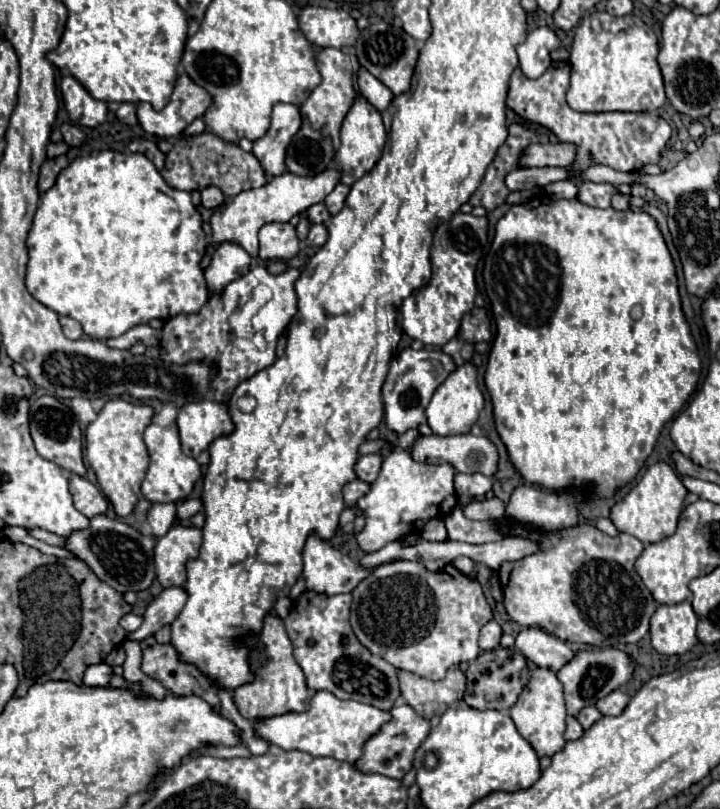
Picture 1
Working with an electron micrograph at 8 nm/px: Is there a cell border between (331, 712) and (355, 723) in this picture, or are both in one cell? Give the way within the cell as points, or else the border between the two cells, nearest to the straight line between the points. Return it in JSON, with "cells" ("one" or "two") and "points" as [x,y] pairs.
{"cells":"one","points":[[344,712]]}

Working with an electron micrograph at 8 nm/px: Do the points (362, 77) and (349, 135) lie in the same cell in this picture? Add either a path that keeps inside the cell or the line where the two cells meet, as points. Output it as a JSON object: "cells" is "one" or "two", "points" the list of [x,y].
{"cells":"two","points":[[361,95],[364,96],[371,104],[373,104],[373,106],[375,106],[375,108],[377,108],[377,110],[380,110],[381,112]]}

